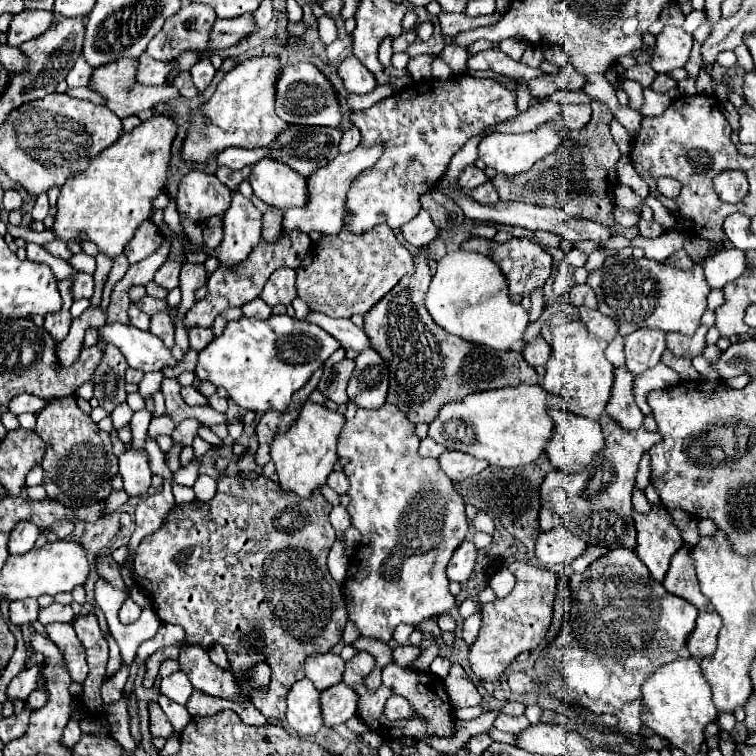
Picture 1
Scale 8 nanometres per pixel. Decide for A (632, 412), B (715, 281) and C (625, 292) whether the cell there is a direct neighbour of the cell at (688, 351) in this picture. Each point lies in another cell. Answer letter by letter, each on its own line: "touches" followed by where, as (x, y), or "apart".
A: apart
B: apart
C: touches (684, 334)

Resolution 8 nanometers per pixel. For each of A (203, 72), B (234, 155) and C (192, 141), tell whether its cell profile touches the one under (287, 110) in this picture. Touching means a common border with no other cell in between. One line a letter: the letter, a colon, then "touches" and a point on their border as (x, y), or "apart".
A: apart
B: apart
C: touches (275, 99)

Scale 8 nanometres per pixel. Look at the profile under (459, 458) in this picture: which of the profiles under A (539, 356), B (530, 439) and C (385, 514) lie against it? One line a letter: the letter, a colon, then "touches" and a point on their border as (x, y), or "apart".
A: apart
B: touches (469, 454)
C: touches (444, 472)

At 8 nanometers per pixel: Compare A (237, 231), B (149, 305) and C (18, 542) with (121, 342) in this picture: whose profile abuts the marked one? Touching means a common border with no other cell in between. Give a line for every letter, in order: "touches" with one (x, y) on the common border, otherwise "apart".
A: apart
B: apart
C: apart

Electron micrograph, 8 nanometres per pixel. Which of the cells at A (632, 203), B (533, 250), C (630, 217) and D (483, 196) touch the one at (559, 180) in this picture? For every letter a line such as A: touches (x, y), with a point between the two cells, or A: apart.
A: touches (614, 194)
B: apart
C: touches (612, 215)
D: touches (495, 189)

